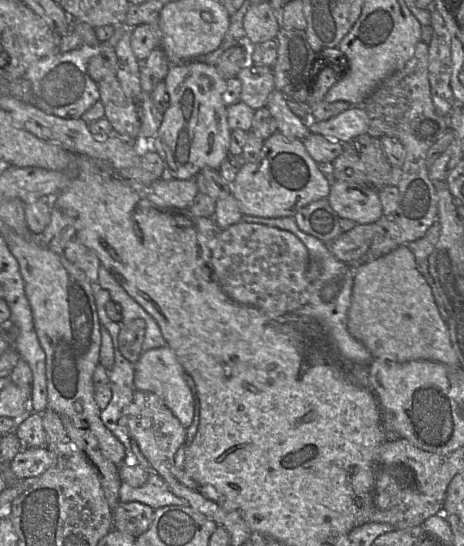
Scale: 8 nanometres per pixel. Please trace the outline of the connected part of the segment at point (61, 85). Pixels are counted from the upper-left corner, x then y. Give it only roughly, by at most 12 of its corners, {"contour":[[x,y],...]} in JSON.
{"contour":[[99,47],[34,62],[23,78],[32,104],[78,119],[98,100],[88,61]]}

